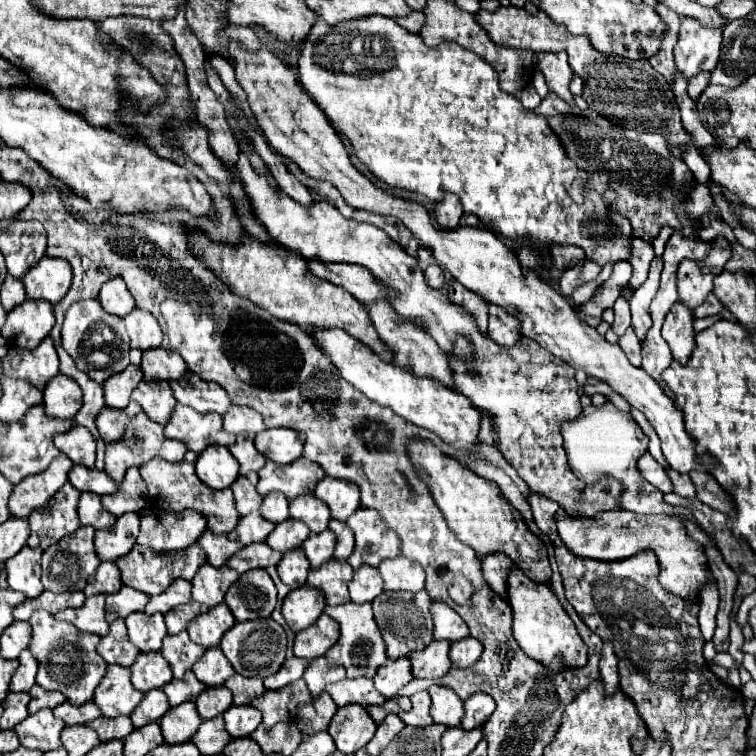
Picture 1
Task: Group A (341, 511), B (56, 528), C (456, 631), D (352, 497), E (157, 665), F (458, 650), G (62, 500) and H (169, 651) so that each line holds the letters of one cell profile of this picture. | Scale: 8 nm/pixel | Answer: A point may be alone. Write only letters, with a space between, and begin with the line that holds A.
A D
B G
C
E
F
H

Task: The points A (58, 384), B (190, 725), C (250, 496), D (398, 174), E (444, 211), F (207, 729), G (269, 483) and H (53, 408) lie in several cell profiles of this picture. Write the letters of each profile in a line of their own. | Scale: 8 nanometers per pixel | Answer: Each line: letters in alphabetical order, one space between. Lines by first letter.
A H
B
C
D
E
F
G

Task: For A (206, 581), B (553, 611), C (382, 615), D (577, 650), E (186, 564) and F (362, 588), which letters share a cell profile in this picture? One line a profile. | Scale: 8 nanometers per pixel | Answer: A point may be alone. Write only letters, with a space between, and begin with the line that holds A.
A
B D
C
E
F

